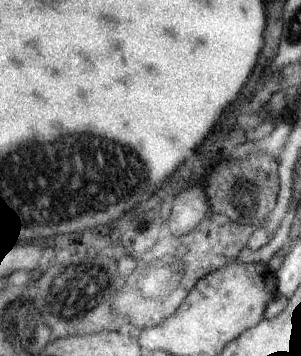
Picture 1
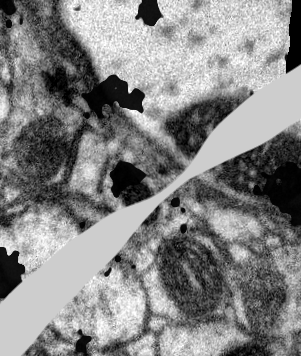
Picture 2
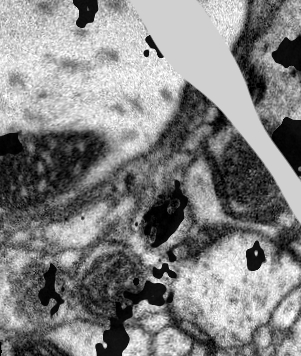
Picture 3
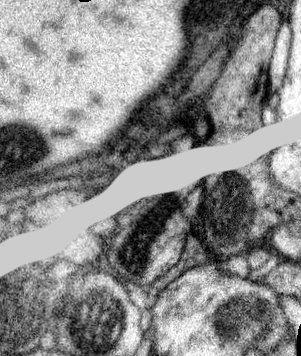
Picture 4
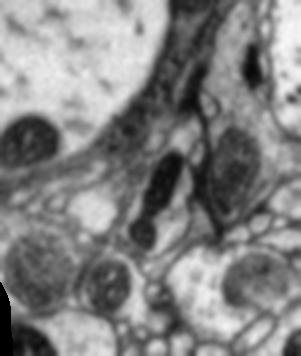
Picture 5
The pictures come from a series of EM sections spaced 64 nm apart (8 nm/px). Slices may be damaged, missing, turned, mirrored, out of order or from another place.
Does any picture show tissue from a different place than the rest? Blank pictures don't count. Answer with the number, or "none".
none

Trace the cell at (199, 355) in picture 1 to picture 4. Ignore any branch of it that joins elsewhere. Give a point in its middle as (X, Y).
(200, 320)

